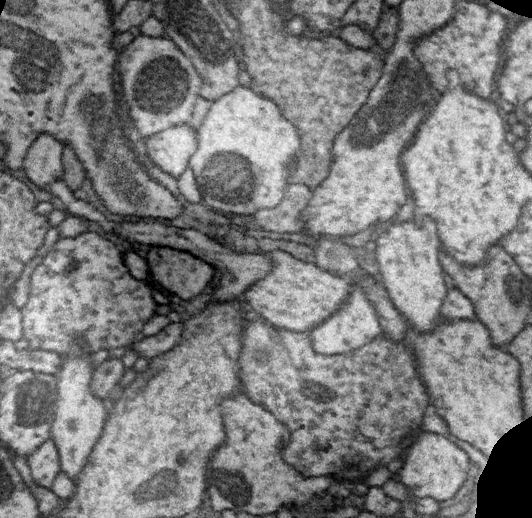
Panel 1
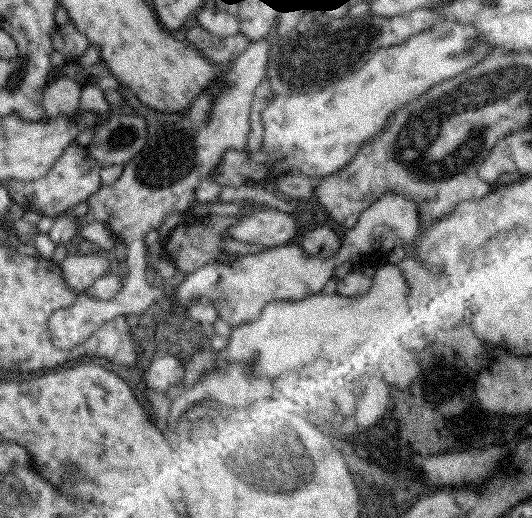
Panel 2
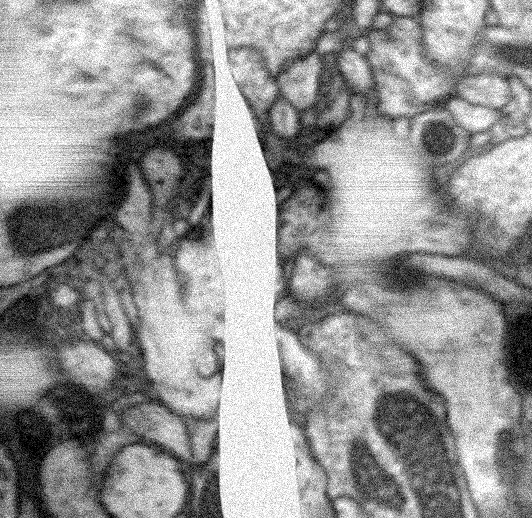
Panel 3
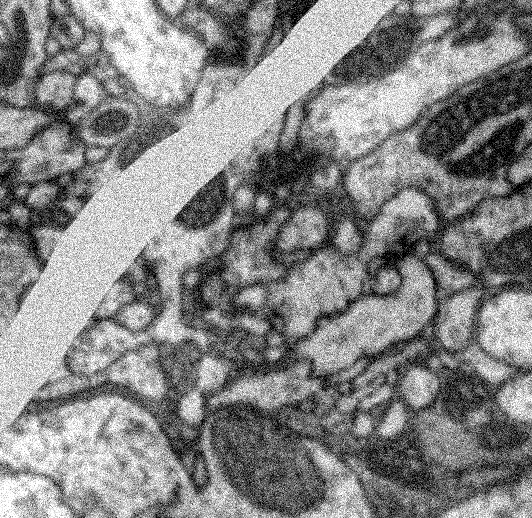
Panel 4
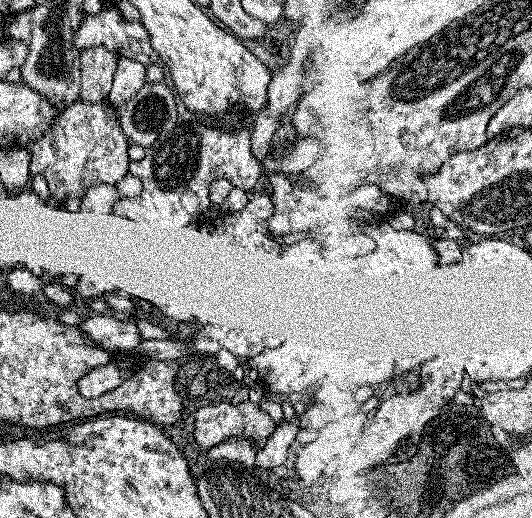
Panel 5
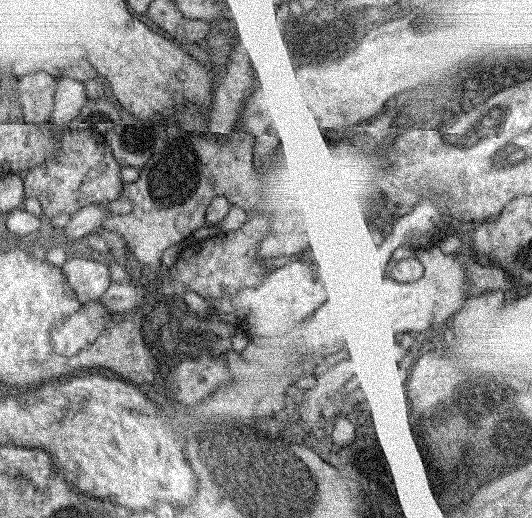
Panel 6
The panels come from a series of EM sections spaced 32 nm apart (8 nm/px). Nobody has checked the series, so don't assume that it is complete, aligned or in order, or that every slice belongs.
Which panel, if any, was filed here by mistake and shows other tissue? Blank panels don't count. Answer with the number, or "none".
1

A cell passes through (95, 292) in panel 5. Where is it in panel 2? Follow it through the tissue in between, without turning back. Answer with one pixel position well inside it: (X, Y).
(62, 232)

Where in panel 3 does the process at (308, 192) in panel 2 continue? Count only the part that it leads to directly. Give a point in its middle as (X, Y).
(358, 303)

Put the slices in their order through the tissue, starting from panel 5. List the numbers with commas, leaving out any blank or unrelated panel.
5, 6, 3, 4, 2

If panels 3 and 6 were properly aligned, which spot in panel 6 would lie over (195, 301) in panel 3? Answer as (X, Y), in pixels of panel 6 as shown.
(302, 304)

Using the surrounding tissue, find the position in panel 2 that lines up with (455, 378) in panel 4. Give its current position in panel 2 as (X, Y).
(441, 365)

